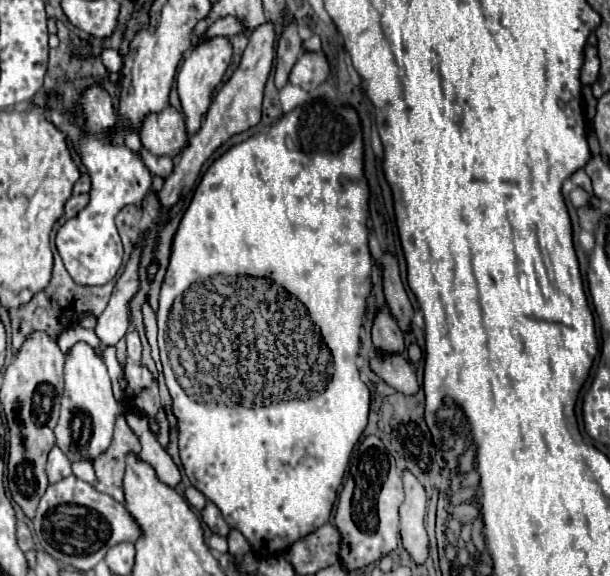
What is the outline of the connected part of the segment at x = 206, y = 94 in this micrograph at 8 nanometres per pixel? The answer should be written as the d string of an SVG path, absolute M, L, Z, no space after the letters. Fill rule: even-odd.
M226 36L204 38L192 50L188 50L184 54L182 66L176 76L176 84L178 84L178 94L182 100L184 114L186 114L188 134L194 134L200 130L200 124L204 120L204 112L210 106L210 94L222 82L222 76L230 64L230 60L232 60L232 44L230 44L230 38L226 38Z

